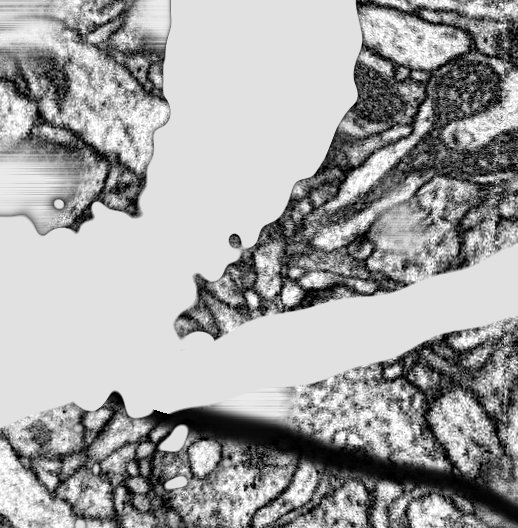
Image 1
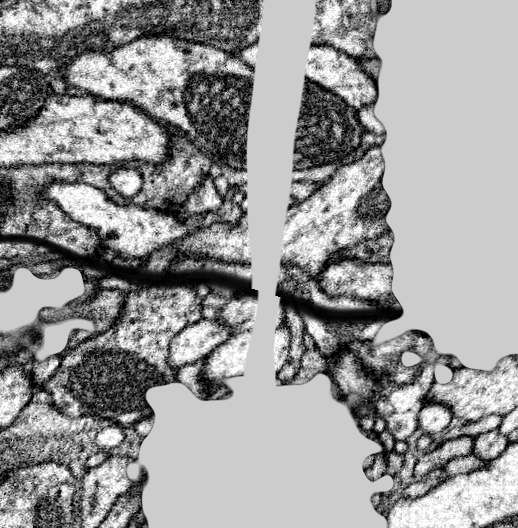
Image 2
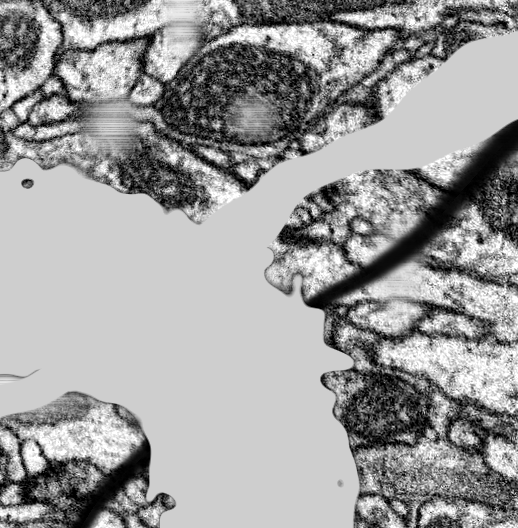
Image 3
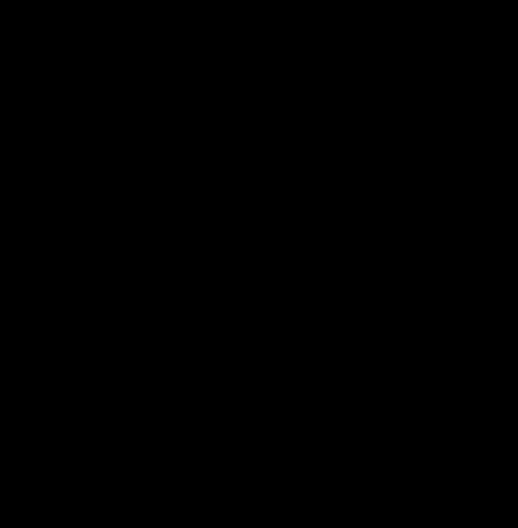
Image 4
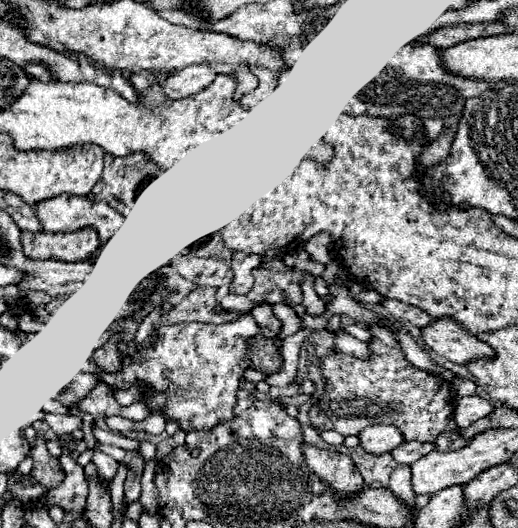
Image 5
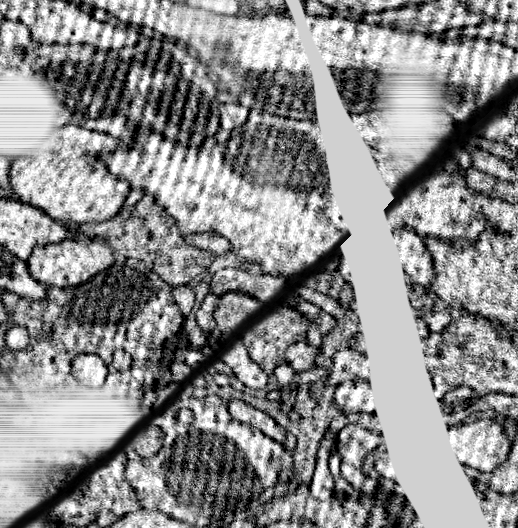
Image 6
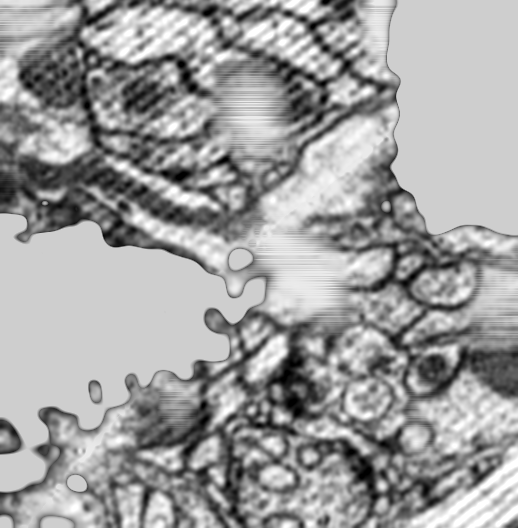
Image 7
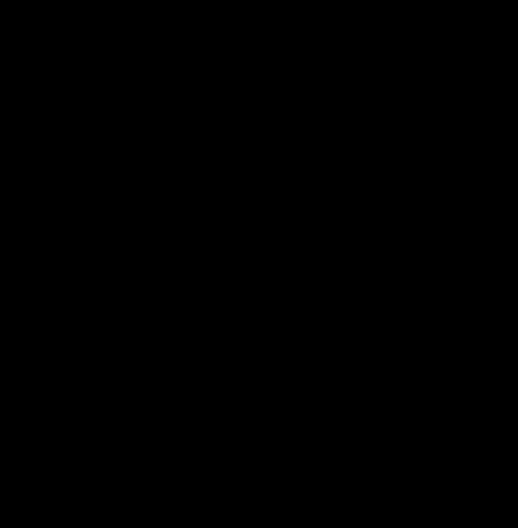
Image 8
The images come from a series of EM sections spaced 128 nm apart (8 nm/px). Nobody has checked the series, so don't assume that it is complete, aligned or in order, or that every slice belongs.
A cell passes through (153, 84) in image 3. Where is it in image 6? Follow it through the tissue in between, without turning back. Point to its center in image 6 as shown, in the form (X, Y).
(231, 117)

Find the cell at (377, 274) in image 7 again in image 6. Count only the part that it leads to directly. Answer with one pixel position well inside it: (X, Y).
(20, 228)

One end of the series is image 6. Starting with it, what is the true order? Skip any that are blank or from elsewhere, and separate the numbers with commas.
6, 5, 1, 7, 2, 3

